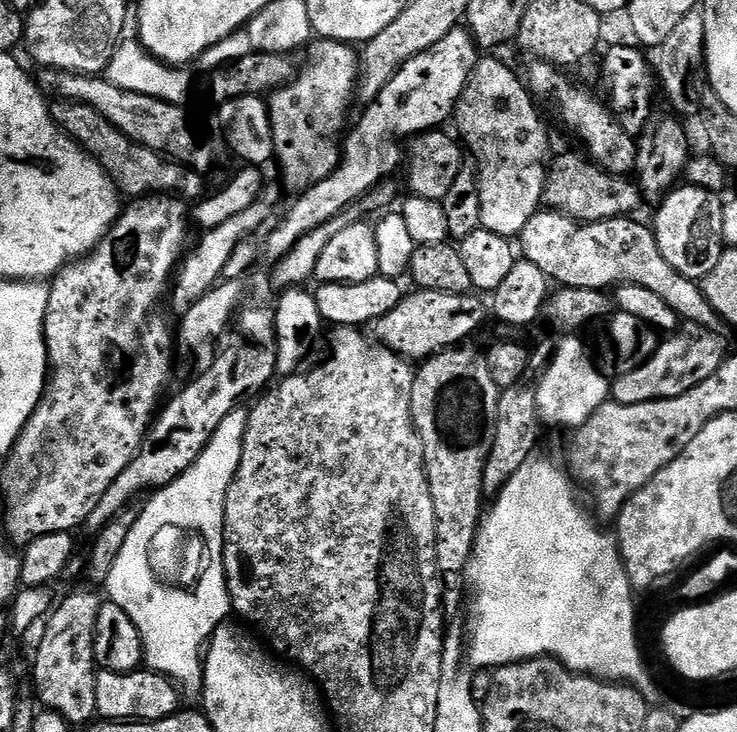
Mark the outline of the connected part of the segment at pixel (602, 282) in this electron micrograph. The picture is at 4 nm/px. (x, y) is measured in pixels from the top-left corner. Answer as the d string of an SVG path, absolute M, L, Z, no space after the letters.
M541 210L526 222L526 226L518 237L518 248L523 259L529 260L542 274L546 274L549 281L566 288L585 288L586 290L612 290L622 284L637 284L646 290L658 294L670 310L676 312L681 321L693 320L696 326L708 326L714 320L712 307L705 299L701 285L695 280L687 280L664 258L658 250L656 235L651 227L639 224L636 218L621 218L619 220L603 220L593 224L582 224L579 220L571 220L569 216L564 216L561 212L551 210Z

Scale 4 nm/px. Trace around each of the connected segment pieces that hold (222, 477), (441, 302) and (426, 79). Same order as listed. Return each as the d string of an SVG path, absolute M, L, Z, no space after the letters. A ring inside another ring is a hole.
M237 410L237 411L235 411L235 412L231 412L231 414L230 414L230 415L228 415L228 416L227 416L227 417L226 417L226 418L225 418L225 419L224 419L224 421L223 421L223 422L222 422L222 426L218 426L218 430L217 430L217 431L216 431L216 433L215 433L215 434L214 434L214 435L213 435L213 436L212 436L212 437L211 437L211 438L210 438L210 442L209 442L209 443L208 443L208 448L207 448L207 449L206 449L206 450L202 450L202 454L201 454L201 455L200 455L200 456L199 456L199 458L197 458L197 459L196 459L196 461L195 461L195 462L194 462L194 466L190 466L190 470L186 470L186 474L182 474L182 475L181 475L181 476L180 476L180 477L179 477L179 478L178 478L178 479L176 479L176 481L174 481L174 483L173 483L173 484L170 484L170 485L168 485L168 487L167 487L167 488L162 488L162 489L159 489L159 491L157 491L157 492L156 492L156 493L155 493L155 495L153 495L153 496L156 496L156 497L154 497L154 498L153 498L153 500L152 500L152 508L148 508L148 509L146 509L146 510L145 510L145 509L143 509L143 511L141 511L141 512L140 512L140 517L139 517L139 518L138 518L138 522L134 522L134 526L133 526L133 527L132 527L132 529L131 529L131 530L130 530L130 535L129 535L129 536L128 536L128 537L127 537L127 538L126 538L126 546L122 546L122 554L118 554L118 558L117 558L117 559L116 559L116 561L115 561L115 562L114 562L114 570L110 570L110 574L109 574L109 575L108 575L108 582L107 582L107 585L106 585L106 591L108 591L108 596L107 596L107 599L108 599L108 600L109 600L109 601L111 601L111 603L113 603L113 604L117 604L117 606L119 606L119 608L121 608L121 609L122 609L122 610L126 610L126 614L130 614L130 622L134 622L134 626L135 626L135 627L136 627L136 629L137 629L137 630L138 630L138 634L139 634L139 635L140 635L140 637L141 637L141 638L142 638L142 642L143 642L143 643L144 643L144 664L145 664L145 665L147 665L147 667L148 667L148 668L149 668L149 669L151 669L151 671L153 671L153 672L159 672L159 673L160 673L160 675L161 675L161 676L166 676L166 677L168 677L168 679L169 679L169 680L171 680L171 681L173 681L173 682L175 682L175 683L176 683L176 684L177 684L177 685L179 685L179 687L180 687L180 688L181 688L181 689L182 689L182 692L183 692L183 695L184 695L184 696L185 696L185 697L188 697L188 696L196 696L196 697L199 697L199 696L200 696L200 695L201 695L201 692L202 692L202 689L203 689L203 687L204 687L204 670L203 670L203 667L202 667L202 663L201 663L201 662L200 662L200 660L199 660L199 658L198 658L198 649L200 649L200 647L201 647L201 643L202 643L202 642L206 642L206 641L207 641L207 640L211 640L211 639L212 639L212 636L213 636L213 635L214 635L214 634L215 634L215 632L216 632L216 627L218 627L218 626L219 626L219 625L220 625L220 624L222 624L222 623L225 623L225 621L227 621L227 620L228 620L228 619L229 619L229 616L230 616L230 601L229 601L229 599L228 599L228 583L227 583L227 582L225 582L225 580L224 580L224 562L223 562L223 558L224 558L224 499L225 499L225 498L226 498L226 494L227 494L227 493L228 493L228 487L230 487L230 486L231 486L231 484L232 484L232 479L233 479L233 478L234 478L234 474L235 474L235 473L236 473L236 467L238 467L238 466L239 466L239 465L240 465L240 459L241 459L241 458L242 458L242 442L243 442L243 441L244 441L244 427L245 427L245 426L247 426L247 425L248 425L248 412L247 412L247 411L244 411L244 410ZM164 526L180 526L180 528L186 528L186 530L196 530L196 532L190 532L190 534L172 534L172 536L174 536L174 538L168 538L168 540L172 540L172 542L166 542L166 534L158 534L158 532L162 532L162 530L164 530ZM198 544L204 544L204 546L206 546L206 552L210 552L210 554L206 554L206 558L210 558L210 562L204 562L204 564L200 564L200 566L192 566L192 568L200 568L200 570L202 570L202 572L186 572L186 568L190 568L190 566L182 566L182 556L184 556L184 554L186 554L186 556L190 556L190 550L192 550L192 548L200 548L200 546L198 546ZM210 579L212 579L212 585L210 585L210 586L209 586L209 588L208 588L208 584L207 584L207 582L208 582L208 581L209 581L209 580L210 580ZM207 588L208 588L208 596L200 596L200 592L204 592L204 591L206 591L206 590L207 590Z
M416 290L413 293L413 296L412 293L405 295L404 299L398 302L398 306L394 306L394 310L390 310L390 314L383 316L374 325L374 331L380 335L378 337L379 343L409 362L423 362L428 357L436 355L437 352L455 349L483 322L484 312L486 316L485 301L483 304L479 300L481 297L476 294L463 296L462 294L426 292L423 290Z
M457 26L454 30L450 30L450 34L446 34L446 38L442 38L442 42L434 42L434 46L430 46L430 50L422 50L422 54L407 60L398 70L398 74L394 74L394 78L390 78L390 82L386 82L386 86L382 86L378 98L367 101L365 108L368 109L361 114L360 121L356 124L356 132L350 133L351 131L349 131L347 133L348 141L343 141L340 164L322 182L299 193L295 197L296 205L289 210L288 217L269 234L268 241L264 244L265 250L268 251L269 261L281 260L303 236L310 234L310 230L330 222L339 212L345 212L351 204L361 200L367 192L372 191L377 184L381 183L385 179L384 171L388 168L387 148L391 140L396 140L399 136L412 138L444 126L447 120L449 123L456 110L456 99L462 94L477 59L478 49L471 33L463 27Z

